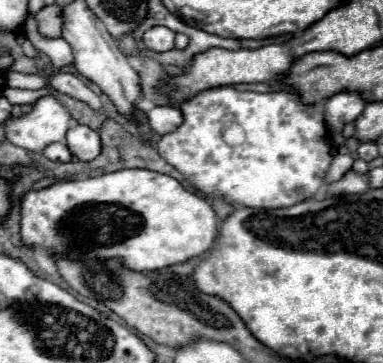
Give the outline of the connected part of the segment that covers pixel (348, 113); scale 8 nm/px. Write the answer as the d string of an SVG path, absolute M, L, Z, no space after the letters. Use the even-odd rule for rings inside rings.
M340 91L326 99L324 103L324 119L332 131L342 131L342 127L354 121L366 107L366 101L360 93Z

